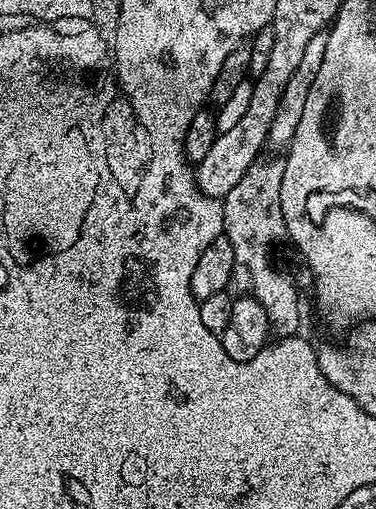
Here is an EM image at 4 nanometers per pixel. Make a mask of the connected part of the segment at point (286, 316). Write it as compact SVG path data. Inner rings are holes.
M272 157L276 159L264 159L252 163L250 169L246 169L246 177L242 177L242 181L238 181L238 185L234 185L234 189L230 189L230 193L226 193L226 197L222 200L222 210L224 213L224 236L230 241L230 245L234 245L234 257L236 258L237 268L242 269L248 274L248 283L252 298L258 301L258 305L262 305L262 309L266 309L266 321L268 322L269 332L277 340L292 341L297 338L296 335L300 331L300 295L296 292L296 287L272 264L272 246L281 238L285 238L284 214L282 213L282 173L284 172L284 159L280 157Z

